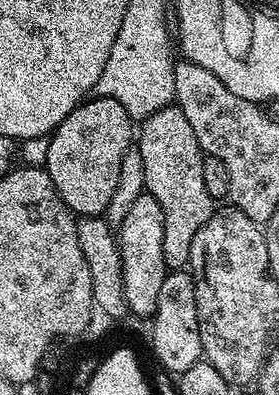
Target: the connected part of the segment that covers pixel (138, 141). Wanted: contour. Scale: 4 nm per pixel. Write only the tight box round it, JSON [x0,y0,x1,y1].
[131,99,211,264]

